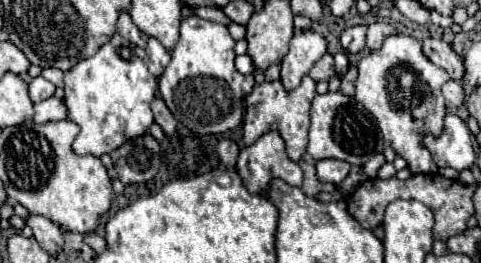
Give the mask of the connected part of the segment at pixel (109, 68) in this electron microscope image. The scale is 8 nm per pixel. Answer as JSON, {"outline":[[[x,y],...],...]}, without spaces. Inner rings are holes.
{"outline":[[[115,32],[97,54],[77,62],[69,72],[65,72],[63,100],[69,108],[69,120],[81,128],[73,142],[77,154],[109,154],[123,142],[149,130],[153,124],[151,100],[157,92],[157,78],[149,72],[147,60],[143,48],[129,44],[119,32]]]}

